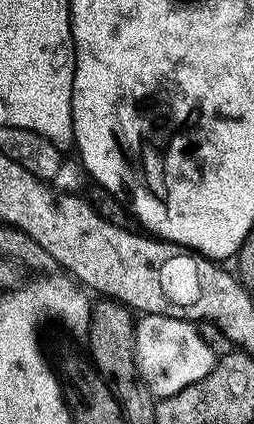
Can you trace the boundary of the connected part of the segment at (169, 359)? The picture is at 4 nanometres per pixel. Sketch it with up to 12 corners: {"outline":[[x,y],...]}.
{"outline":[[160,315],[136,324],[138,371],[155,398],[214,370],[197,324]]}

